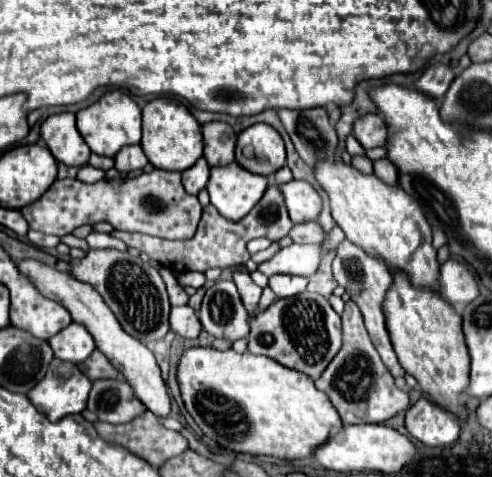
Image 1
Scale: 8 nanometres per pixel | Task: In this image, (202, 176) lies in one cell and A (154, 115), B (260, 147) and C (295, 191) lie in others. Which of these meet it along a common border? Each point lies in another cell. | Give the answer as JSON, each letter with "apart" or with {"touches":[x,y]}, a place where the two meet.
{"A":{"touches":[192,164]},"B":"apart","C":"apart"}

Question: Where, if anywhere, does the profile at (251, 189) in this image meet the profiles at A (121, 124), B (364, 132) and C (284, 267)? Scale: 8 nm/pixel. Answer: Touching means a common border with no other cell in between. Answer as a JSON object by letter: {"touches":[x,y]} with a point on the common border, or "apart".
{"A":"apart","B":"apart","C":"apart"}

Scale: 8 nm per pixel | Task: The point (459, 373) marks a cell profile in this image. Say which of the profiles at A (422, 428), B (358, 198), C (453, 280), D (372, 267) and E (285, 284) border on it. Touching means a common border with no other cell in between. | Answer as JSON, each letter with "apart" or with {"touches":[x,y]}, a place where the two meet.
{"A":{"touches":[439,405]},"B":{"touches":[412,282]},"C":{"touches":[442,296]},"D":{"touches":[386,326]},"E":"apart"}

